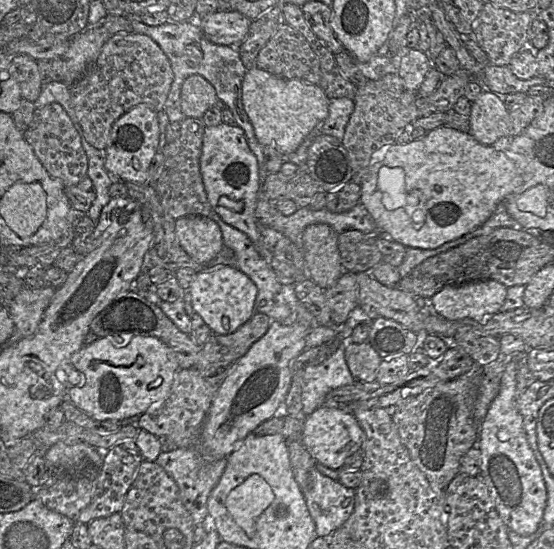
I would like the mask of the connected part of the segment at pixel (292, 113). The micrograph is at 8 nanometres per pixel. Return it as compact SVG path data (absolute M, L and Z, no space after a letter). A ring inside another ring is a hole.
M257 67L248 69L242 81L242 103L256 139L282 155L294 152L318 124L323 124L329 114L329 101L320 85L284 79Z

